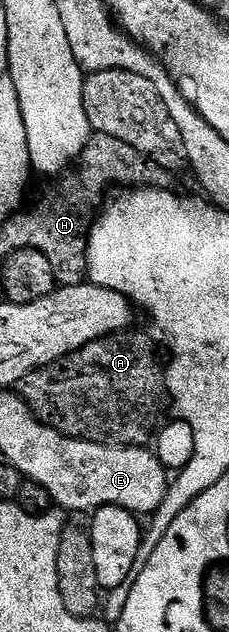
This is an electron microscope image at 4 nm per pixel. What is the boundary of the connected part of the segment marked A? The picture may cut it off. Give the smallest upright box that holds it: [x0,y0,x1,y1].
[19,333,163,447]

